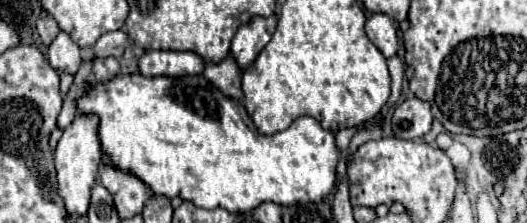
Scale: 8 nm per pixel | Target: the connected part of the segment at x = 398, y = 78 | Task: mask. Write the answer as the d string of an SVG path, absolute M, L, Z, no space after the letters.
M398 56L387 59L388 69L391 77L391 95L388 102L381 109L385 114L388 112L392 104L394 104L400 97L402 86L404 82L405 63L404 60Z

